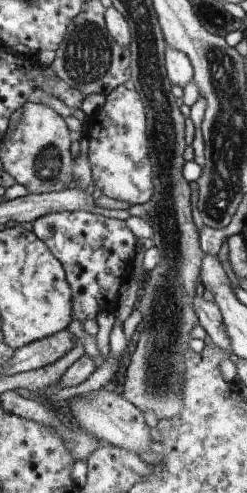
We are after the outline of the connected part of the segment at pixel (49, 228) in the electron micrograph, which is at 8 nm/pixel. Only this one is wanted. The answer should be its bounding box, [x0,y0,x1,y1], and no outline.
[33,211,137,320]

